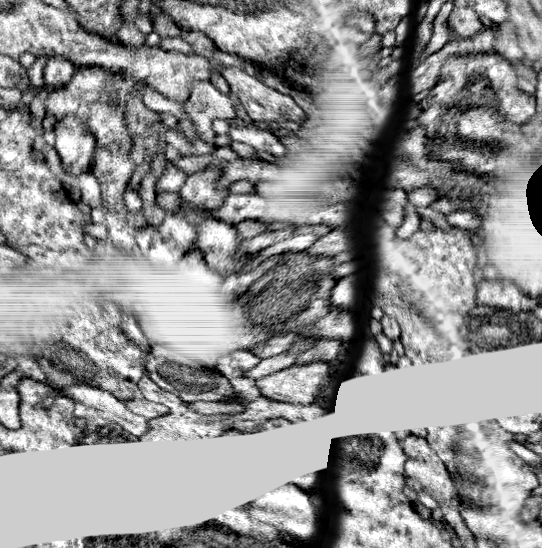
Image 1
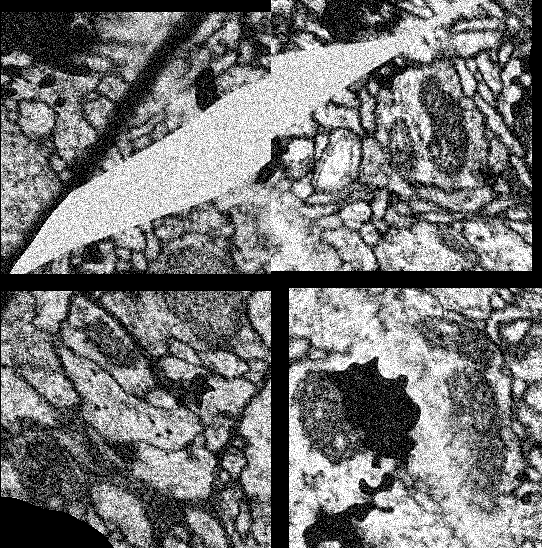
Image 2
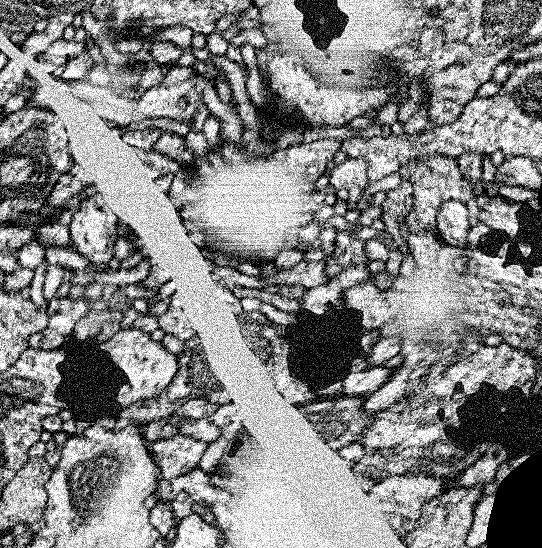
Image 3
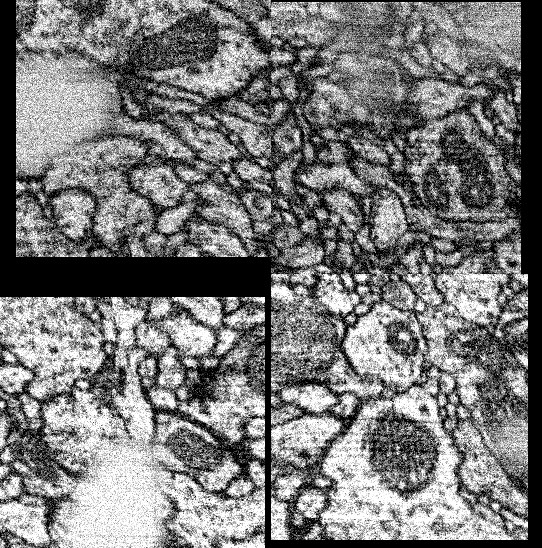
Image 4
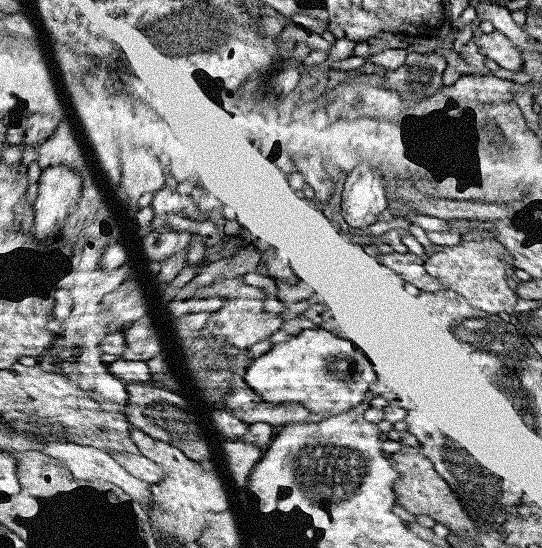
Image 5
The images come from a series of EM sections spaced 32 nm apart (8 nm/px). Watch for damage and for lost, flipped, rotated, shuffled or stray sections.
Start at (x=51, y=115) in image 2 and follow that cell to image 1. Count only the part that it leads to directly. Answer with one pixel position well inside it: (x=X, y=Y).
(x=76, y=149)

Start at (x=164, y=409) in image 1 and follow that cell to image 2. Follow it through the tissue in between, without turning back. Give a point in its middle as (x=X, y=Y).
(x=56, y=389)

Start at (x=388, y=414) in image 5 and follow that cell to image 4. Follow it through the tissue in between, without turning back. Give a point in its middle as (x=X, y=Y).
(x=445, y=382)

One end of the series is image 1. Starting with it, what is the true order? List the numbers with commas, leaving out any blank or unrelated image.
1, 3, 5, 4, 2

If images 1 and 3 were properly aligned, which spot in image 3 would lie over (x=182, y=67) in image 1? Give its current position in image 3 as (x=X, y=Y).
(x=371, y=150)

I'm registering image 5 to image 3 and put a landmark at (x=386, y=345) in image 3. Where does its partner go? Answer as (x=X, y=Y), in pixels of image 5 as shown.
(x=115, y=341)

